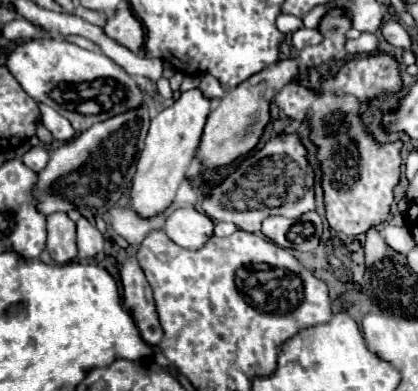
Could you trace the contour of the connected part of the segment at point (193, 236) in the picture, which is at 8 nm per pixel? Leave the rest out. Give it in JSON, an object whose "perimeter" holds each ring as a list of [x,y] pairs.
{"perimeter":[[[179,208],[167,216],[163,230],[175,244],[199,250],[213,236],[213,222],[195,208]]]}

